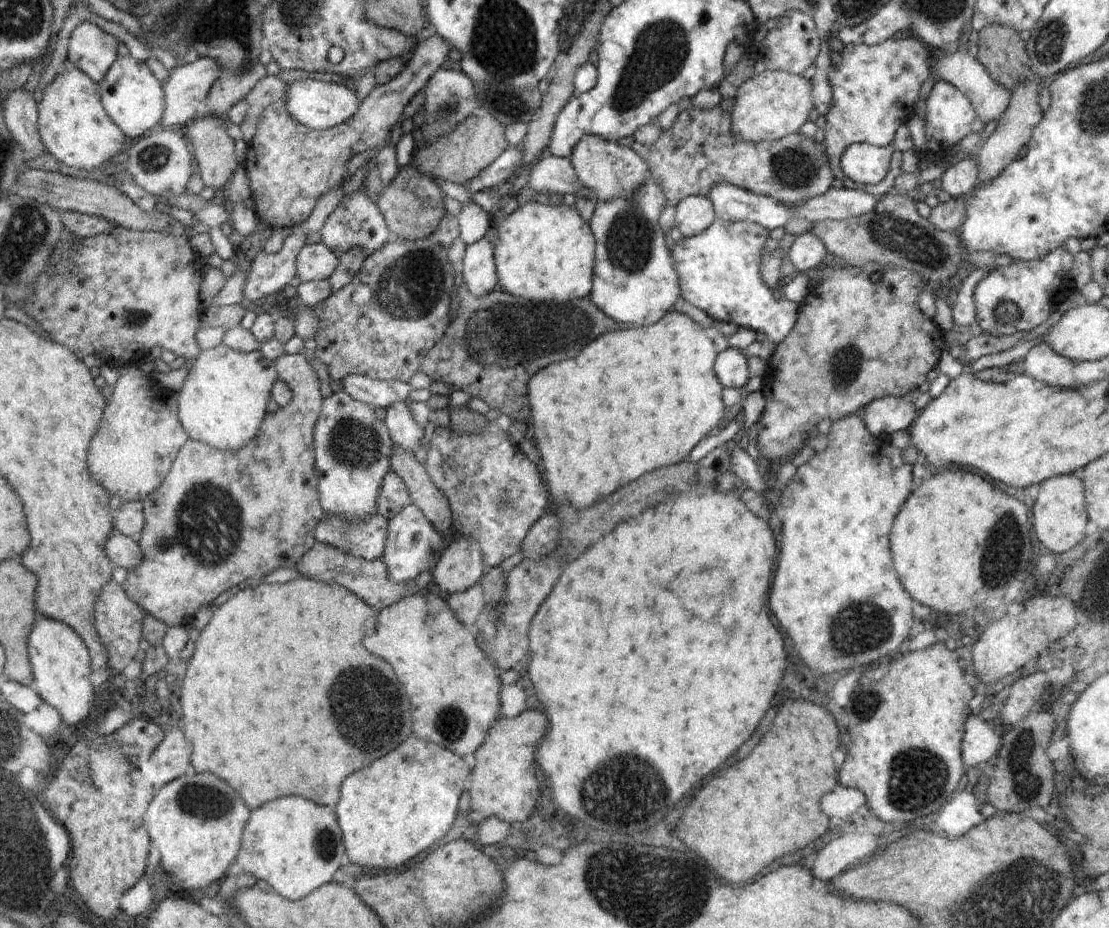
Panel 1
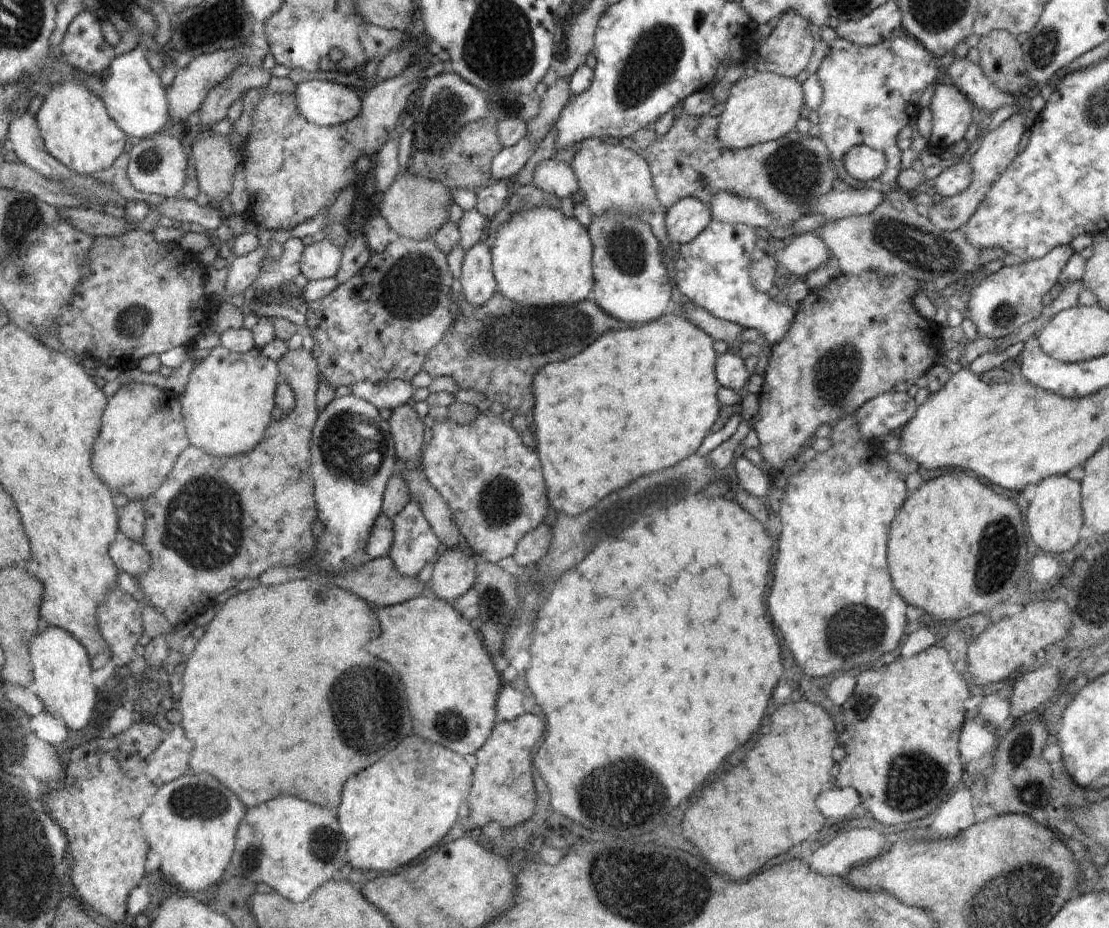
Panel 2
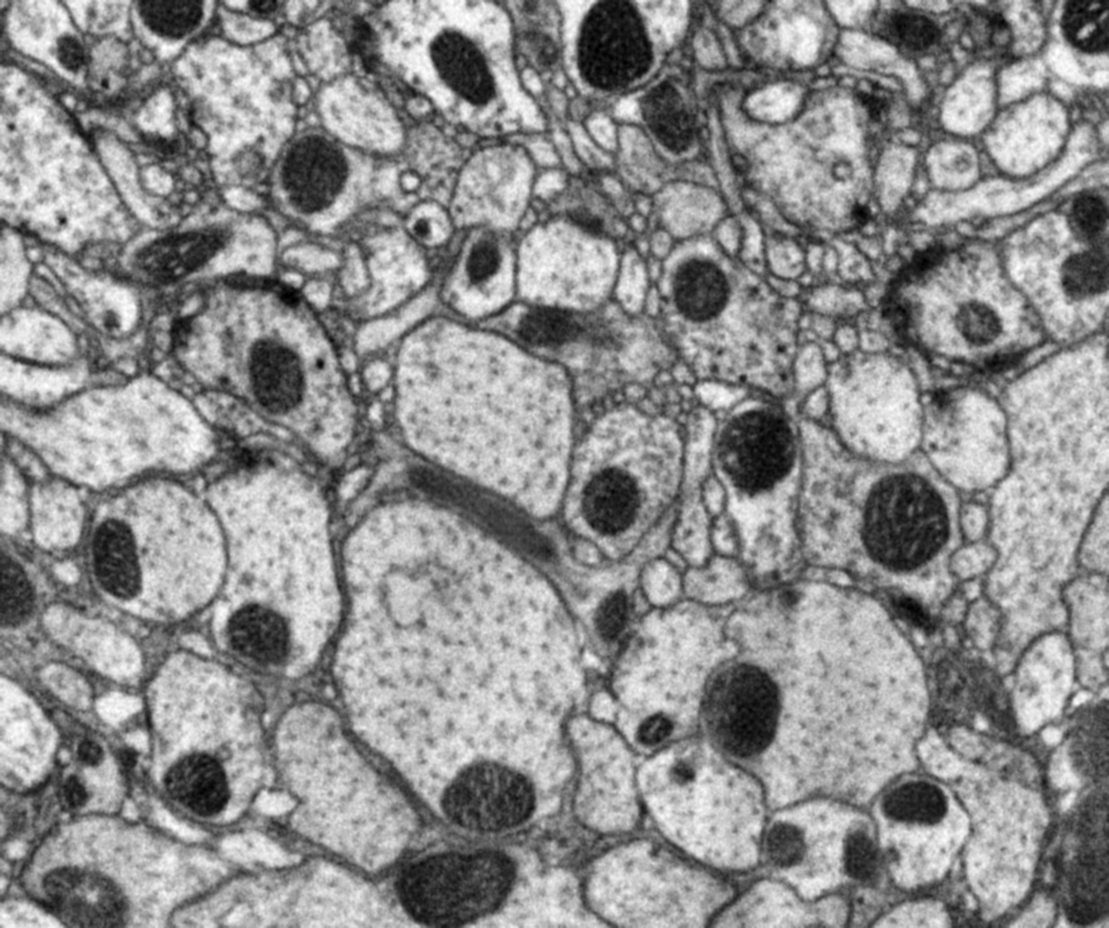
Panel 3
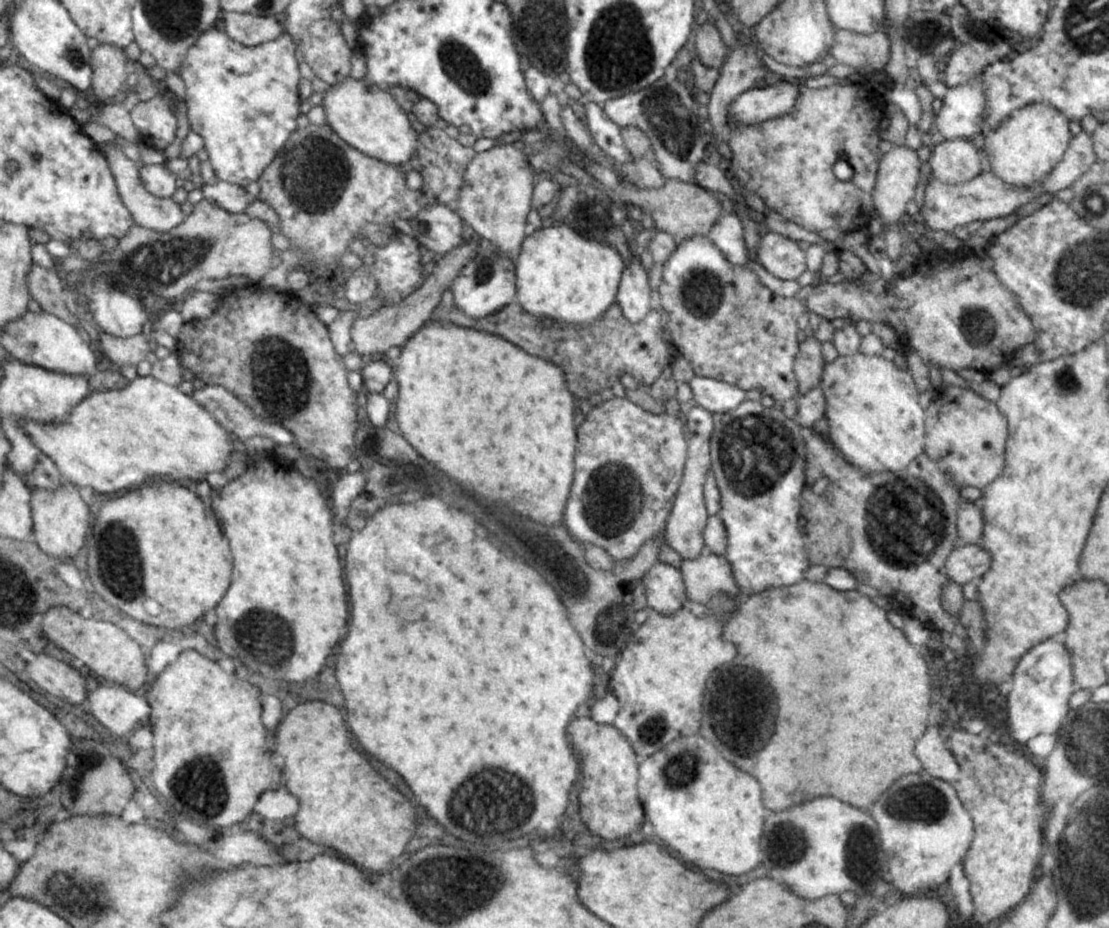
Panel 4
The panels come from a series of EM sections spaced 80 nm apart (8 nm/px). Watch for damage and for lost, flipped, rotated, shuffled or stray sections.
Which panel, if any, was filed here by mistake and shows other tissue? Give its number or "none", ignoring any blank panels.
none

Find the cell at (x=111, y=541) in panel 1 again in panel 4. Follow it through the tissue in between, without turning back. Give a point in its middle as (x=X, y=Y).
(x=966, y=562)

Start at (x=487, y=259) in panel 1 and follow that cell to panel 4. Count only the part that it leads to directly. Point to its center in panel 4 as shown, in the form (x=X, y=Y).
(x=633, y=295)

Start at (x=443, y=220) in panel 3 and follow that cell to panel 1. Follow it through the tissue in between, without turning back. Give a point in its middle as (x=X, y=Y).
(x=693, y=216)

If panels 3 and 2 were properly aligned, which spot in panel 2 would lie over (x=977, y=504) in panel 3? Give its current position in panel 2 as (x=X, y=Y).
(x=131, y=504)

